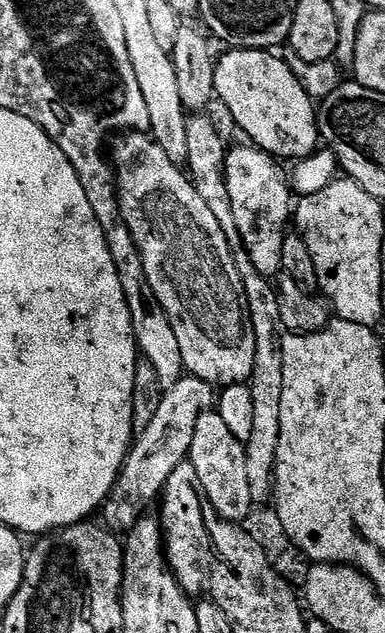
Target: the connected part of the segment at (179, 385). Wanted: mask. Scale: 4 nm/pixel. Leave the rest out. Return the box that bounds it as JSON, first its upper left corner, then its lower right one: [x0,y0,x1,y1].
[101,375,216,534]

